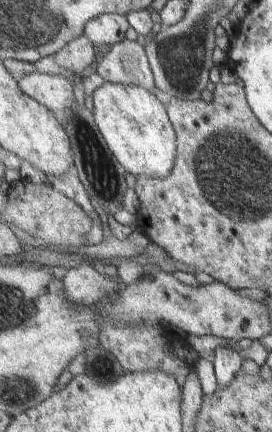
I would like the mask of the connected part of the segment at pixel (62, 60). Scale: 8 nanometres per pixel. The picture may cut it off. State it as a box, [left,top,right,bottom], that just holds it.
[55,34,97,74]

